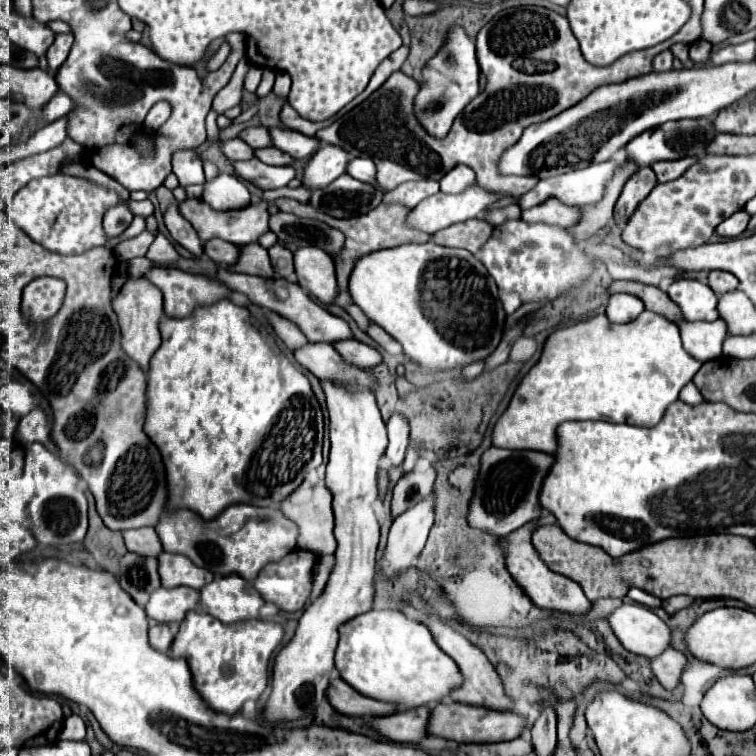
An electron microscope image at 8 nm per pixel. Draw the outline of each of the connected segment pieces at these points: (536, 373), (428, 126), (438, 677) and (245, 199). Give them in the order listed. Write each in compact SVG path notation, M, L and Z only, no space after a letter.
M644 310L634 322L610 324L604 314L598 314L566 330L556 330L550 334L538 364L522 378L510 406L496 422L492 444L510 450L538 450L556 454L556 430L568 420L606 420L646 428L656 426L664 418L666 408L676 402L680 390L694 378L700 366L702 362L684 350L678 326L664 316Z
M452 26L448 30L444 46L422 68L420 92L416 94L414 100L414 114L422 124L422 128L434 138L444 138L450 132L454 118L480 92L478 80L480 80L480 68L476 62L474 40L466 34L462 26Z
M370 610L342 624L336 668L342 680L360 694L396 702L400 710L440 702L460 682L460 670L434 642L428 626L398 610Z
M218 174L214 180L204 184L202 200L214 210L236 210L250 204L250 192L236 176Z

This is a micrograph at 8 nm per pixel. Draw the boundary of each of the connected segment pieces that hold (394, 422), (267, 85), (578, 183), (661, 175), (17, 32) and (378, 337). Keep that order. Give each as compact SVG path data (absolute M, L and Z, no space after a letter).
M394 412L390 416L390 420L386 422L388 428L388 448L386 448L386 456L394 462L394 466L402 464L404 454L406 454L406 446L410 442L410 424L406 420L406 416L402 416L400 412Z
M264 68L262 82L260 82L258 90L256 90L256 96L266 96L266 94L272 90L272 86L274 86L274 76L276 76L276 74L274 74L270 68Z
M608 160L608 162L592 164L582 170L560 174L556 178L540 180L530 192L518 198L518 204L524 210L542 204L552 196L558 198L562 204L570 204L570 206L598 204L604 198L606 184L612 180L618 168L620 168L618 162Z
M686 156L686 158L670 160L670 162L654 162L652 168L654 168L656 176L658 176L658 182L672 182L672 180L680 178L696 162L698 162L698 158Z
M14 10L6 12L4 18L2 18L4 24L12 24L6 30L8 36L10 36L10 40L16 46L20 46L24 50L32 50L38 56L44 54L50 48L50 44L54 42L54 36L56 34L46 24L38 22L36 18L22 16L22 14L12 14L12 12Z
M370 322L366 332L368 332L368 336L370 336L374 342L378 342L380 346L384 346L384 342L388 342L388 340L390 340L390 336L388 336L388 334L386 334L386 332L376 324L376 322Z

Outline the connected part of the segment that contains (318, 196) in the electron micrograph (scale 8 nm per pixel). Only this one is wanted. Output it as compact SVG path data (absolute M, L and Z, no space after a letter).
M344 174L340 178L336 178L334 182L330 182L328 186L324 188L308 188L308 186L300 186L296 190L292 188L278 188L278 190L266 190L263 192L263 199L272 202L280 196L290 196L298 202L306 202L306 204L312 204L316 210L332 216L332 218L354 218L354 216L362 216L370 210L374 210L380 202L382 202L382 190L376 188L376 186L370 186L370 184L364 184L356 178L352 178L350 174Z

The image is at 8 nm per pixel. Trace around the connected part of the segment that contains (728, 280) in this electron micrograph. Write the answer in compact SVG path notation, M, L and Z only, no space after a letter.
M712 270L708 274L708 286L716 292L716 294L724 294L724 292L732 292L738 288L738 278L730 272L718 272Z

